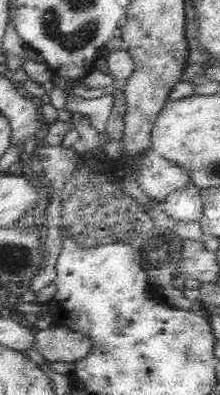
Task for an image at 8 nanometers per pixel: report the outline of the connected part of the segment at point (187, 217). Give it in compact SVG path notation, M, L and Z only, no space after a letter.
M194 185L172 190L163 200L166 216L183 222L199 221L203 203L200 192Z

